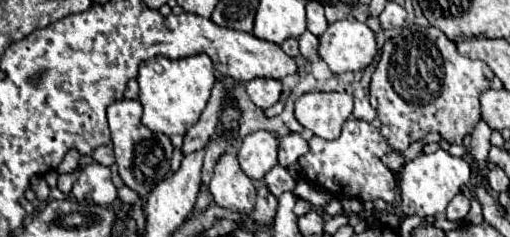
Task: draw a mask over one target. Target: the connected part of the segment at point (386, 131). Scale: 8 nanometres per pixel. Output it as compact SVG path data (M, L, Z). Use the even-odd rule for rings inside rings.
M403 27L383 45L369 99L381 121L381 135L397 151L433 131L449 143L461 143L481 119L479 95L489 89L491 79L493 71L483 61L459 55L455 43L437 27Z

